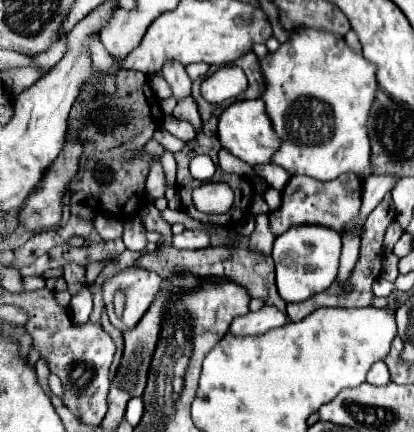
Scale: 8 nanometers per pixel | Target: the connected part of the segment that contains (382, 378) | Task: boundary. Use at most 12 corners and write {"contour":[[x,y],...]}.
{"contour":[[375,362],[367,382],[383,386],[389,382],[385,362]]}

